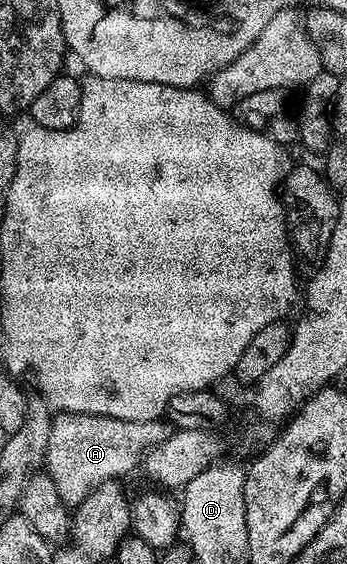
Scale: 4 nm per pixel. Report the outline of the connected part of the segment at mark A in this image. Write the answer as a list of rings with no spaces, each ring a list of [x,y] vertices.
[[[72,414],[72,426],[64,430],[64,422],[58,421],[56,417],[53,419],[52,425],[56,427],[56,430],[50,432],[52,442],[47,442],[44,466],[58,490],[58,496],[62,496],[67,506],[70,508],[80,506],[89,492],[100,486],[101,481],[122,478],[122,475],[133,473],[138,468],[138,465],[132,462],[132,446],[128,446],[132,438],[128,438],[128,434],[132,434],[132,426],[140,426],[142,423],[142,421],[116,420],[113,417],[94,416],[93,414]]]

